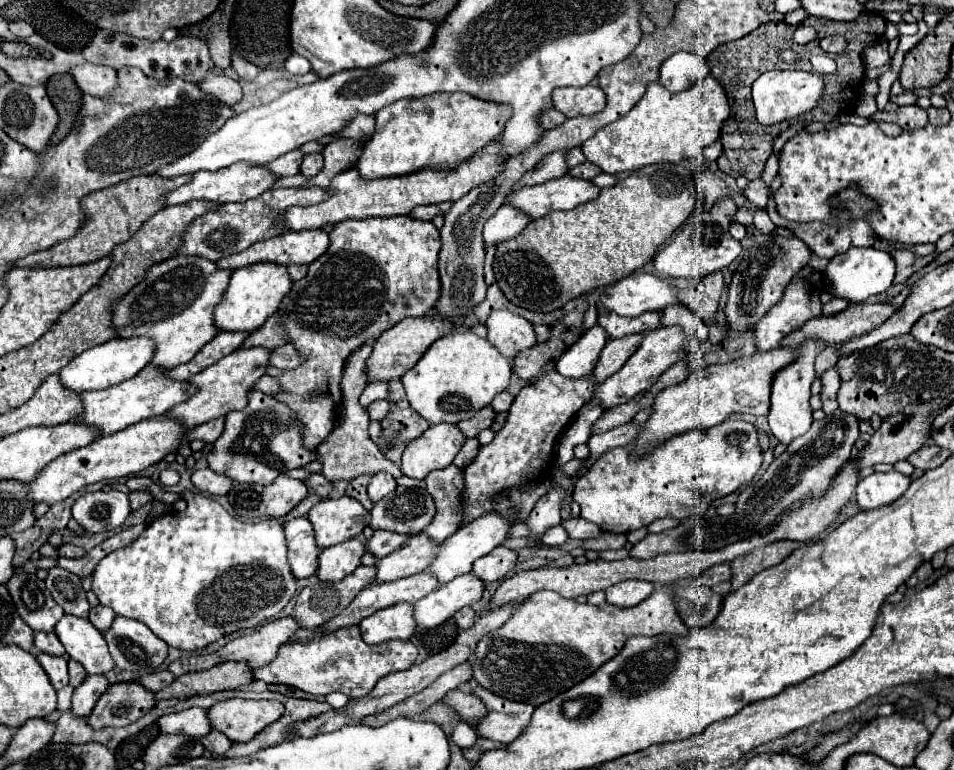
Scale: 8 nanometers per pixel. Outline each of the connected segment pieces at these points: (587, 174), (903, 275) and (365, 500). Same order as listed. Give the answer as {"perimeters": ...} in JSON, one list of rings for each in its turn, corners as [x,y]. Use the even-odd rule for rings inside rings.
{"perimeters":[[[[583,162],[583,164],[579,164],[579,166],[575,166],[575,168],[571,168],[571,170],[569,170],[569,174],[571,174],[571,176],[585,178],[585,180],[595,178],[599,172],[601,172],[601,168],[599,168],[599,166],[595,166],[595,164],[591,164],[591,162]]],[[[894,250],[890,254],[897,264],[893,284],[897,284],[897,282],[905,282],[911,274],[919,272],[919,270],[925,268],[931,260],[937,258],[937,254],[919,256],[919,254],[913,254],[911,250]]],[[[357,476],[357,478],[353,478],[353,480],[349,482],[349,488],[347,488],[347,496],[357,498],[367,510],[373,508],[373,502],[371,502],[369,496],[367,496],[367,484],[369,484],[369,478],[371,478],[371,476]]]]}

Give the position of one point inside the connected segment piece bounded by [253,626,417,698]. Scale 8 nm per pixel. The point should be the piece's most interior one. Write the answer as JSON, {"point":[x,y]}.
{"point":[339,661]}

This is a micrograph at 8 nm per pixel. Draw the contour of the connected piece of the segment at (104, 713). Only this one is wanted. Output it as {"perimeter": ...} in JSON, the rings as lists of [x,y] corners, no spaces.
{"perimeter":[[[117,682],[97,700],[91,716],[87,716],[87,724],[95,728],[127,726],[145,716],[155,704],[155,692],[137,682]]]}

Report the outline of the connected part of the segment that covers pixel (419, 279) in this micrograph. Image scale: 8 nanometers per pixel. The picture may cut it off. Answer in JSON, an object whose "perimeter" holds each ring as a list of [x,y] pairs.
{"perimeter":[[[371,216],[367,220],[349,218],[335,224],[329,238],[329,250],[309,264],[307,276],[293,284],[291,292],[283,298],[279,306],[279,312],[283,312],[283,322],[287,324],[291,344],[297,346],[303,362],[299,368],[285,370],[279,376],[285,392],[275,394],[275,398],[281,398],[301,420],[307,448],[317,448],[333,430],[335,406],[341,404],[341,374],[347,354],[351,354],[357,346],[365,344],[367,338],[375,340],[379,334],[393,328],[407,316],[417,318],[431,314],[433,304],[441,294],[441,282],[437,272],[441,238],[433,222],[415,220],[411,216]]]}

